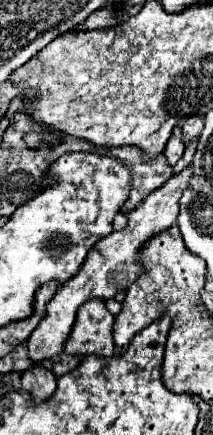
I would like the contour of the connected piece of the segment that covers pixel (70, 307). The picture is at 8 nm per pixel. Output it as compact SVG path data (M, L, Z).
M186 166L180 174L174 174L164 186L160 186L158 190L148 194L148 198L144 198L134 210L126 212L128 226L124 230L118 230L118 232L112 230L108 236L100 238L92 246L84 264L80 266L78 274L72 276L66 284L62 284L58 288L58 292L52 296L52 300L46 304L44 320L38 324L32 338L26 342L28 344L28 354L34 362L42 362L44 358L60 354L62 344L68 338L70 328L76 320L74 316L76 316L76 310L80 308L80 304L84 304L92 298L108 300L118 290L126 290L140 276L142 266L138 264L138 250L148 238L156 236L158 232L168 230L172 224L176 224L178 208L180 208L180 196L190 188L192 170L194 170L192 166Z

